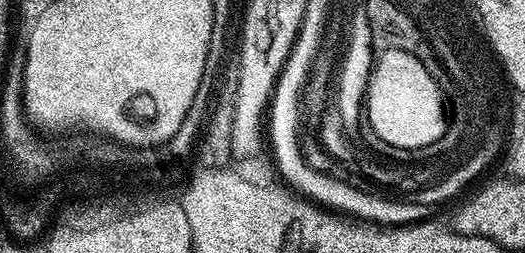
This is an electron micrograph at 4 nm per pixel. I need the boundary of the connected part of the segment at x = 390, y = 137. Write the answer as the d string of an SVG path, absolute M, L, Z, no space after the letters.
M387 51L377 55L371 69L365 96L365 119L381 141L413 150L429 146L445 134L449 115L438 81L419 58L405 51Z

